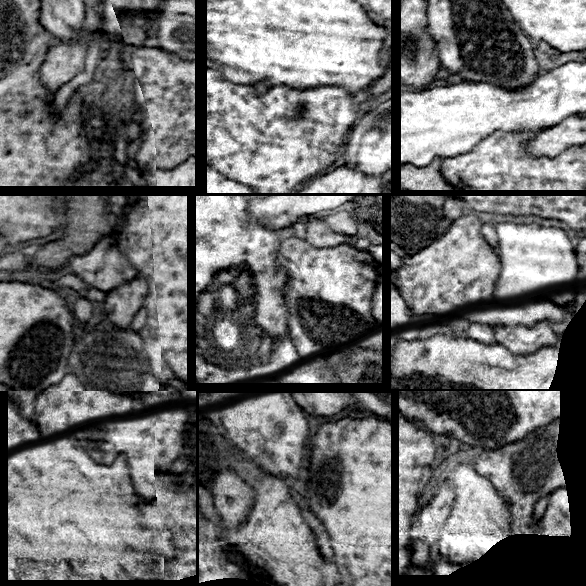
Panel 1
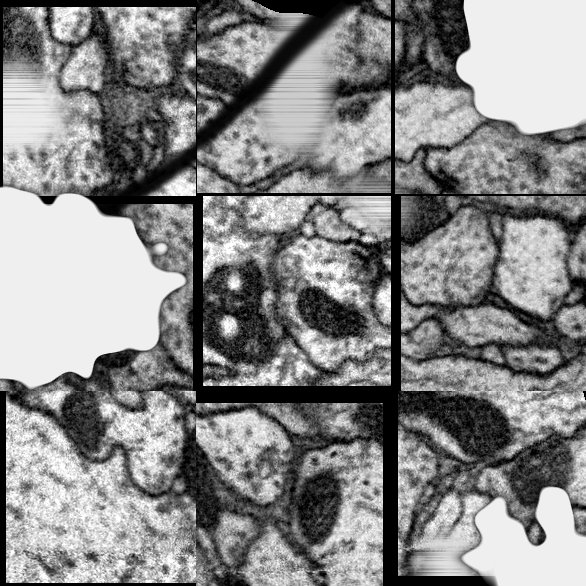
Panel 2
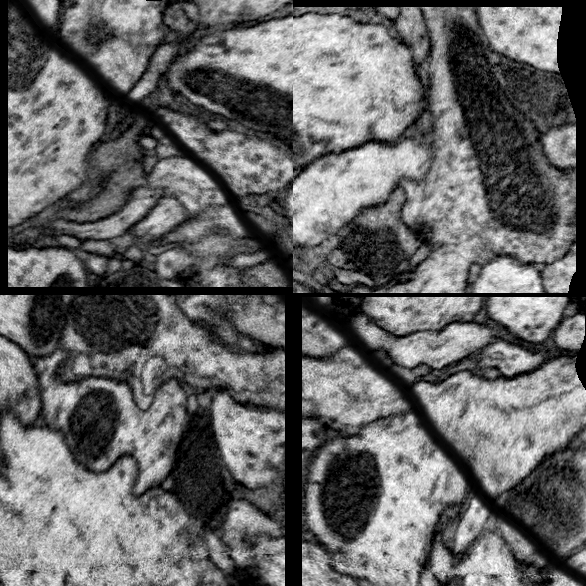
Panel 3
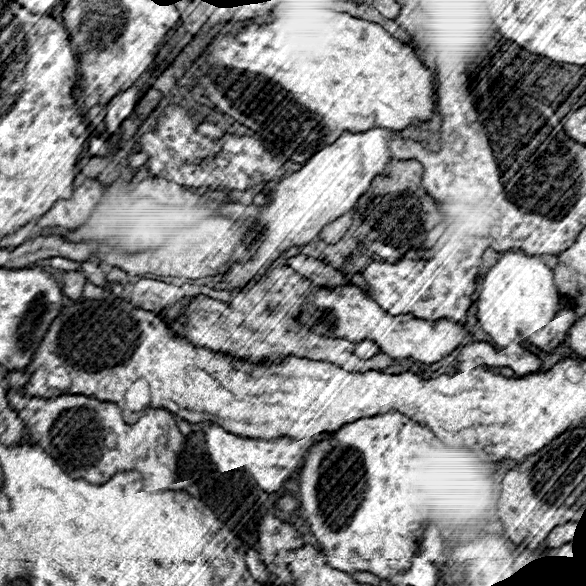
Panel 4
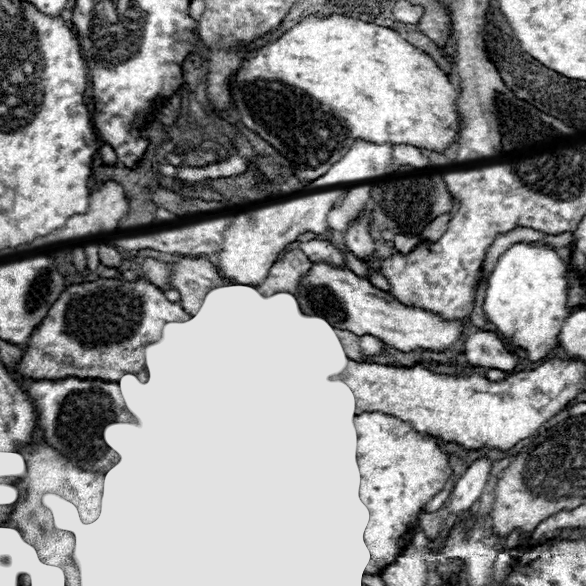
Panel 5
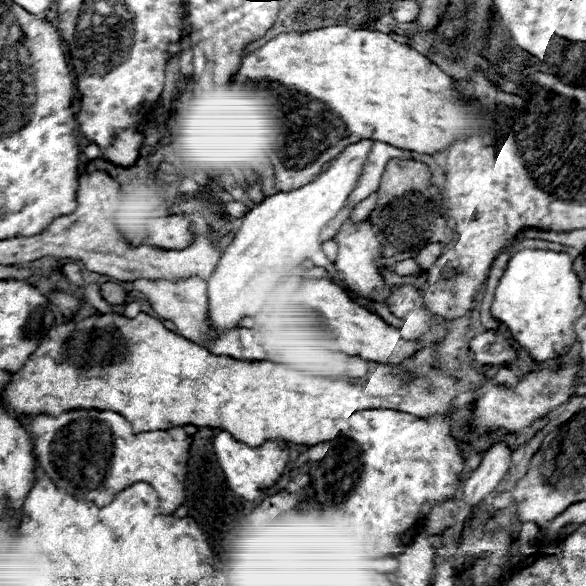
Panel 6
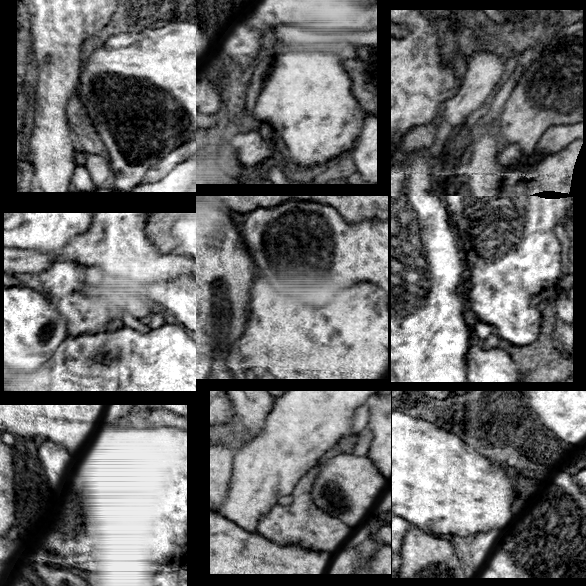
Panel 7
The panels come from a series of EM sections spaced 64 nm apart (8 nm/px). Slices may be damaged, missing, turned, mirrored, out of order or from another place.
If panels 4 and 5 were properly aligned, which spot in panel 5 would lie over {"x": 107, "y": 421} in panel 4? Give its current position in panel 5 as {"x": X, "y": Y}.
{"x": 114, "y": 402}

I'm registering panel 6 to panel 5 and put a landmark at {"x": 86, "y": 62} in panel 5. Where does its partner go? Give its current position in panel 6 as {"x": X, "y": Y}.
{"x": 75, "y": 63}

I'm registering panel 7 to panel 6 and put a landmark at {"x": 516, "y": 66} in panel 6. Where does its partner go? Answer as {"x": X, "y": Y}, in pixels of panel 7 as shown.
{"x": 539, "y": 447}

